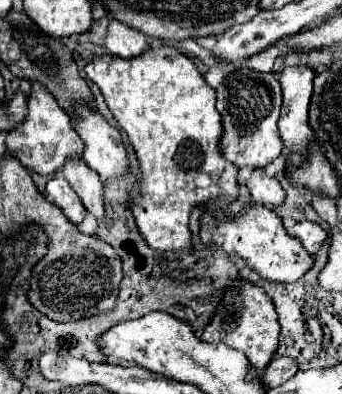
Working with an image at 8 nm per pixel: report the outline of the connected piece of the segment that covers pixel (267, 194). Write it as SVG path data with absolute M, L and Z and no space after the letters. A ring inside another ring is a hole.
M253 170L247 188L255 202L261 202L269 208L277 208L285 202L285 190L281 188L281 184L275 178L267 176L263 170Z

